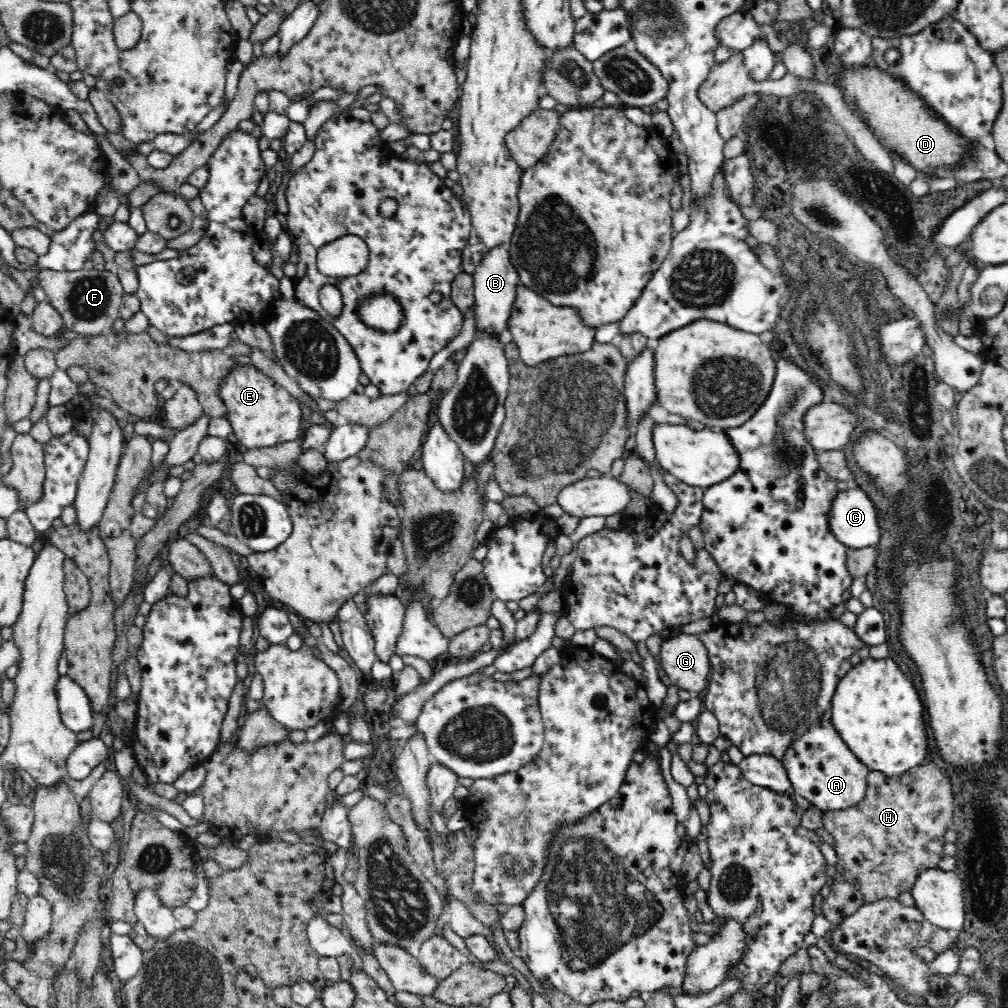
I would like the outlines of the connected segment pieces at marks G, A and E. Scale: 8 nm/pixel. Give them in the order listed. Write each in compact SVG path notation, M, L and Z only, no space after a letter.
M680 633L664 639L660 645L659 657L658 666L664 669L670 684L676 685L679 690L687 690L696 695L706 688L708 674L710 674L710 659L704 643L696 635Z
M829 716L816 721L784 756L784 769L797 795L820 811L840 811L858 805L865 796L869 769L850 751Z
M236 362L222 380L219 398L226 408L225 417L236 438L248 449L276 446L296 440L301 434L302 408L288 390L279 387L274 380L252 364Z

